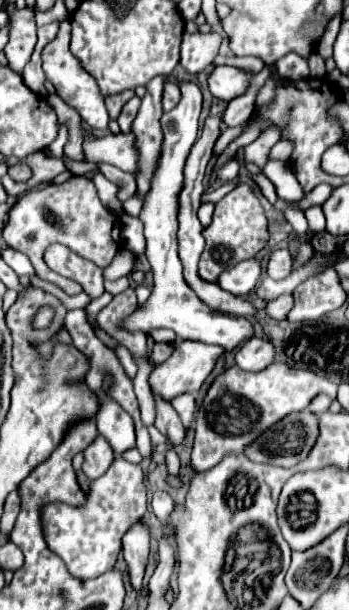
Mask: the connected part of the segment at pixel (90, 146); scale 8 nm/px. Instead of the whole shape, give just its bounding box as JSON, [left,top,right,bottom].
[83,134,137,172]

